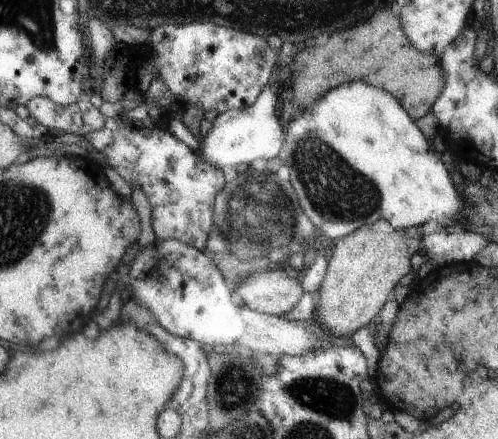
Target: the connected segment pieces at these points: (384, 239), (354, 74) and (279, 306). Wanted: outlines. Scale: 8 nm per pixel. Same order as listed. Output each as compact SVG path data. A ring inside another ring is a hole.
M383 219L358 226L350 233L334 238L318 288L319 299L315 301L318 323L335 337L351 335L369 324L383 307L393 286L411 270L409 256L419 250L421 240L420 227L399 230Z
M390 5L377 8L365 22L332 32L325 44L307 47L287 61L289 68L293 69L289 84L292 88L291 103L298 106L296 113L312 105L328 90L347 81L366 82L391 93L403 108L413 112L411 118L421 118L429 112L444 88L441 58L417 50L404 33L400 18L393 16L391 8Z
M283 267L253 273L233 288L233 292L250 311L266 315L285 314L303 293L295 276Z

